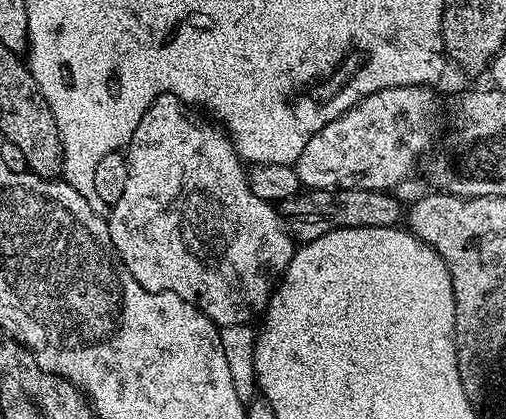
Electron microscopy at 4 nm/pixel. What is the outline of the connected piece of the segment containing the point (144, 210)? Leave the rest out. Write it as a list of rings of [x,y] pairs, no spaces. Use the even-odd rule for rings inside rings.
[[[162,94],[147,108],[144,116],[140,116],[140,124],[136,124],[136,132],[132,132],[130,145],[125,147],[124,150],[127,162],[125,189],[121,193],[120,200],[116,201],[108,214],[112,244],[116,248],[120,260],[128,268],[128,272],[132,272],[135,280],[150,293],[172,292],[176,296],[188,300],[188,304],[192,304],[197,310],[204,312],[204,316],[208,316],[214,322],[214,325],[219,328],[226,325],[250,324],[269,306],[270,295],[273,294],[274,287],[278,285],[283,272],[292,260],[296,242],[295,239],[290,237],[290,233],[286,231],[285,226],[282,225],[281,213],[271,203],[260,200],[260,196],[256,196],[256,192],[252,192],[252,188],[246,179],[247,167],[239,158],[234,143],[230,141],[229,133],[217,125],[214,125],[214,127],[209,126],[206,122],[201,122],[194,114],[197,113],[191,112],[186,103],[176,96]]]

